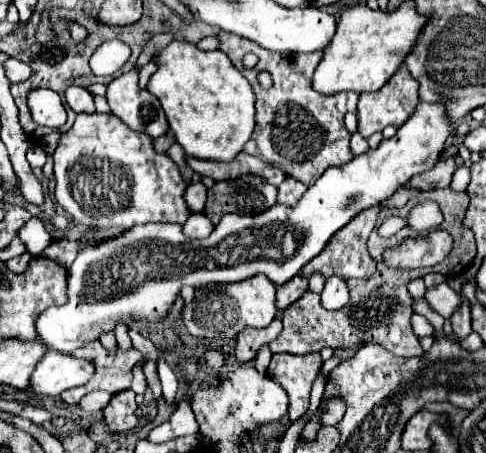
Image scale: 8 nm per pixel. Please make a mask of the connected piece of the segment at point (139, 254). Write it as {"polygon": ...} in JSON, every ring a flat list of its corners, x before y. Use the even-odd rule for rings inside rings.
{"polygon":[[419,101,395,137,381,141,379,149,371,149,347,165,327,169,317,183,309,187,313,191,307,191,295,207,275,205,253,217,227,213,213,233,201,241,187,239,177,223,147,223,95,247,85,247,71,265,69,301,37,317,37,337,49,349,73,353,85,343,99,339,101,331,113,331,119,321,129,325,133,319,145,323,165,319,181,285,235,283,259,273,271,283,283,285,291,281,305,263,317,257,331,235,345,227,355,215,389,199,413,175,433,169,451,133,453,125,445,101],[285,211,297,211,297,227,289,223],[285,237,297,243,293,251,285,249]]}

